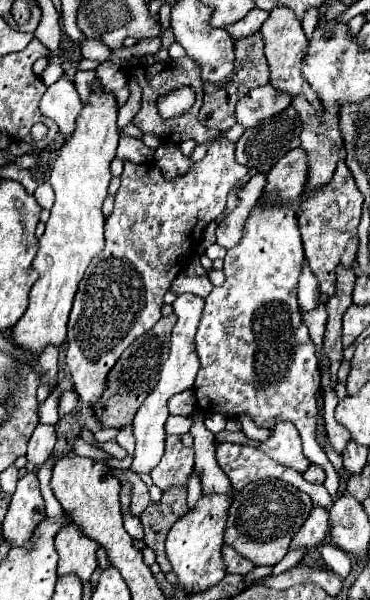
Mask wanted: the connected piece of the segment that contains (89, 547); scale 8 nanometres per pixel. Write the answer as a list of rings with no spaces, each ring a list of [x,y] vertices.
[[[75,522],[59,530],[59,534],[55,536],[55,548],[59,552],[59,576],[75,572],[83,582],[91,578],[97,568],[95,554],[99,544],[95,544],[93,538],[85,536]]]

